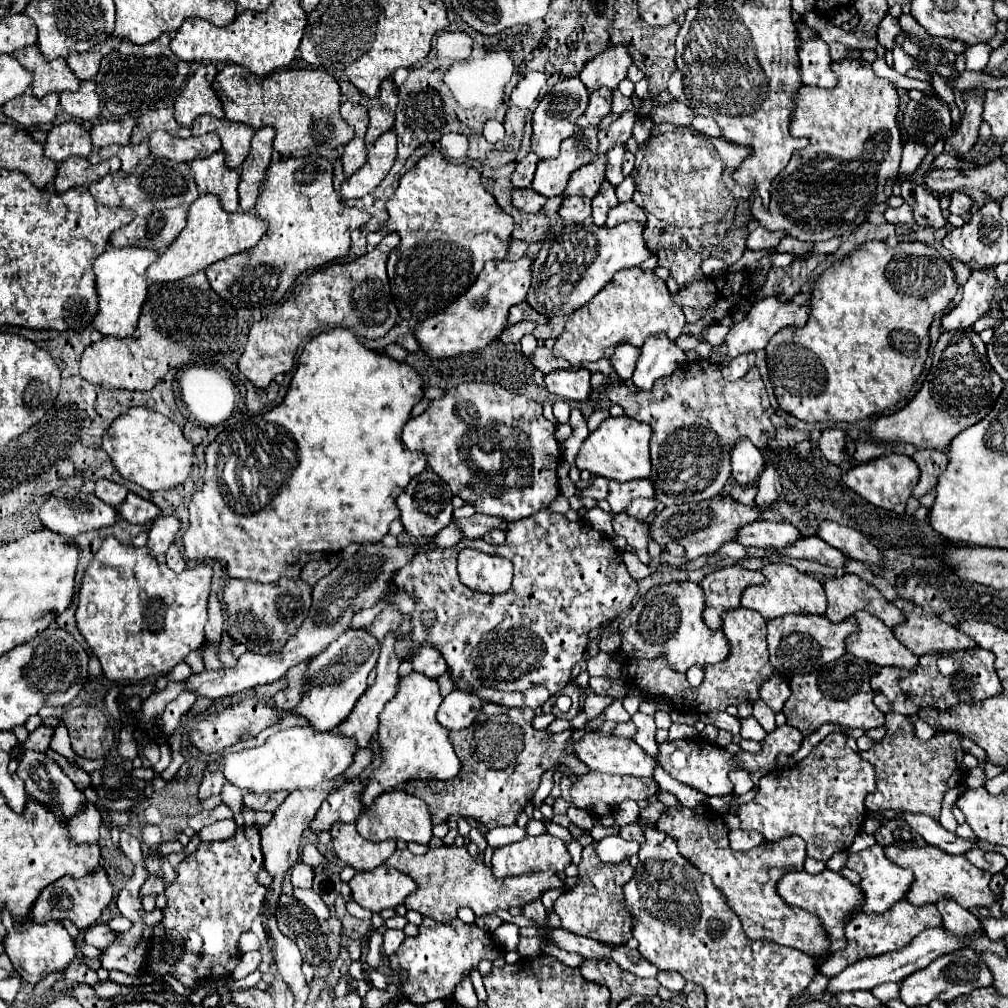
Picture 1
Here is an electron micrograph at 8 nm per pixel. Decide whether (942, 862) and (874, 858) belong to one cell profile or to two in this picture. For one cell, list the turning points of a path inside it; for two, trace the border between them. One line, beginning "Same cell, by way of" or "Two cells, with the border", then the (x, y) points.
Two cells, with the border (884, 848), (885, 857), (888, 857), (889, 861), (913, 872), (913, 882), (905, 898)

